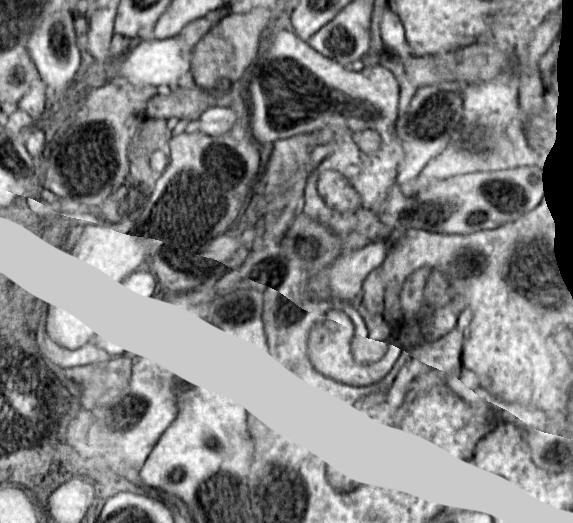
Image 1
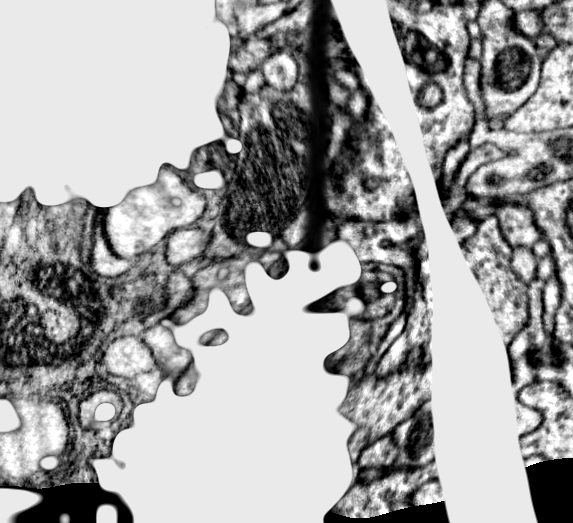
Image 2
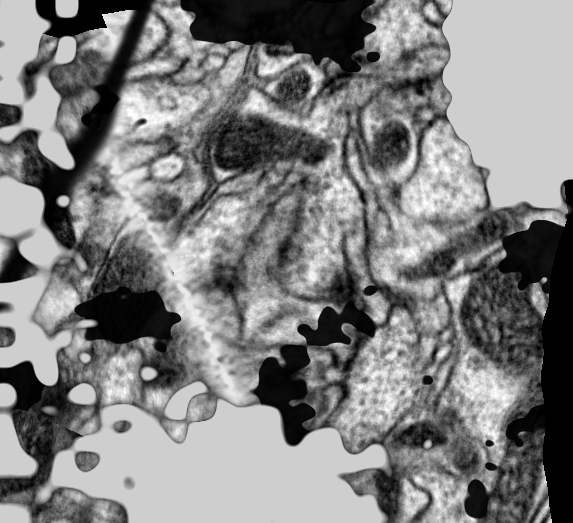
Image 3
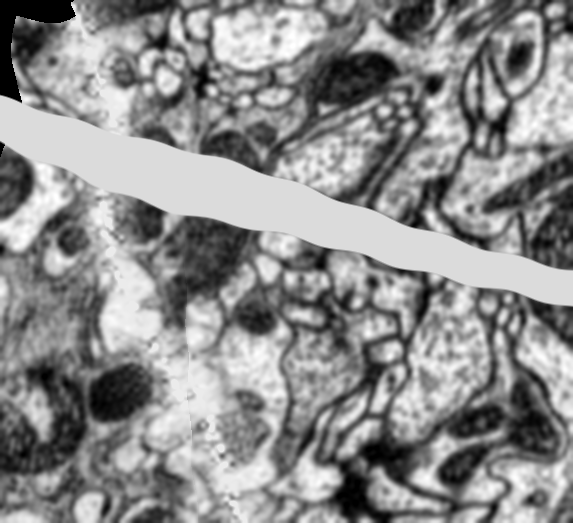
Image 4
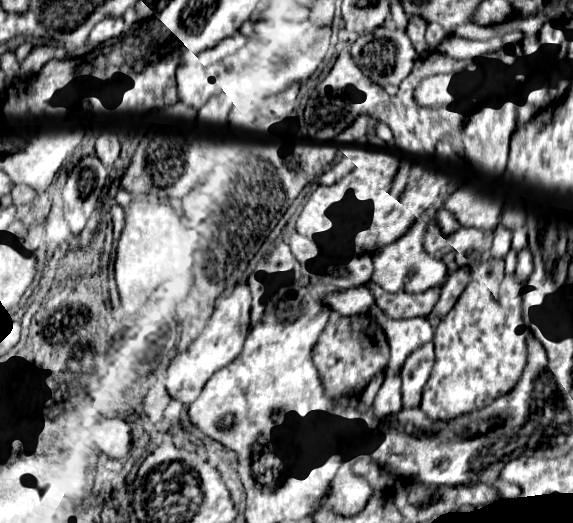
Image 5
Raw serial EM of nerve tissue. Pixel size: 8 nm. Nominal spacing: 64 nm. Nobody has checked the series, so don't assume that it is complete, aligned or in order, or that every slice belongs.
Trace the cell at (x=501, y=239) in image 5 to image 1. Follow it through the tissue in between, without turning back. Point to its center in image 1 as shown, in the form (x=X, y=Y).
(x=440, y=320)

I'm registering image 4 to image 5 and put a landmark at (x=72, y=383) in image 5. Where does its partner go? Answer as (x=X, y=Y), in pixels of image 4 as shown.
(x=55, y=432)

